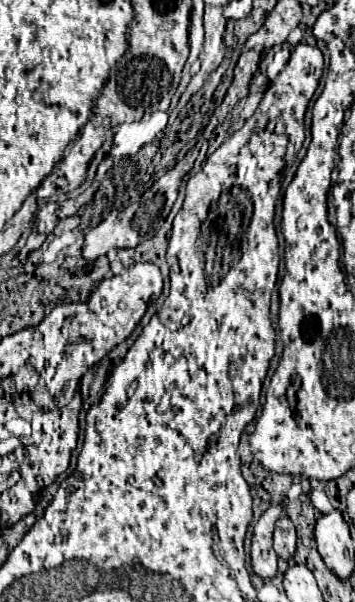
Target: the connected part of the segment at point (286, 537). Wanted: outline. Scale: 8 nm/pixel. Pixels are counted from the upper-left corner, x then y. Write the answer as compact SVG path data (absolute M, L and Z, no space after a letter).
M283 515L277 521L275 533L273 533L273 549L285 561L289 561L295 553L295 527L287 515Z

